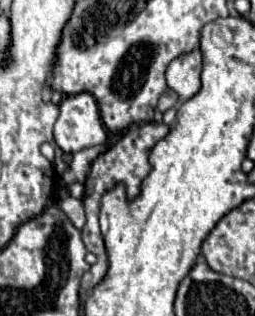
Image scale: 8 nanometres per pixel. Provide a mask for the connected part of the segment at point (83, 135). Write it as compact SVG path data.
M79 93L61 101L61 113L55 123L53 137L65 153L105 145L107 131L101 123L93 95Z

